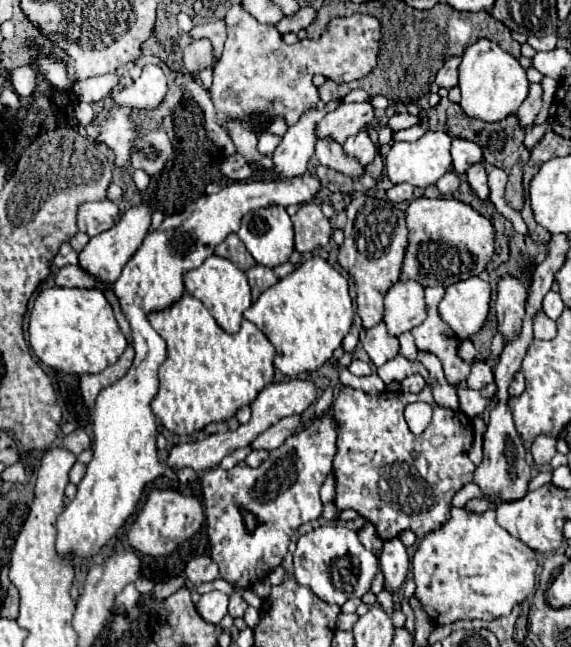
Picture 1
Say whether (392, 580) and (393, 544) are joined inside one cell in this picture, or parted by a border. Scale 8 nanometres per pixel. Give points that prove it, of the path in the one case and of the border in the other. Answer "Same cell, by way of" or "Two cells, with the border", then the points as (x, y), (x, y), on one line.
Same cell, by way of (393, 580), (400, 571)

